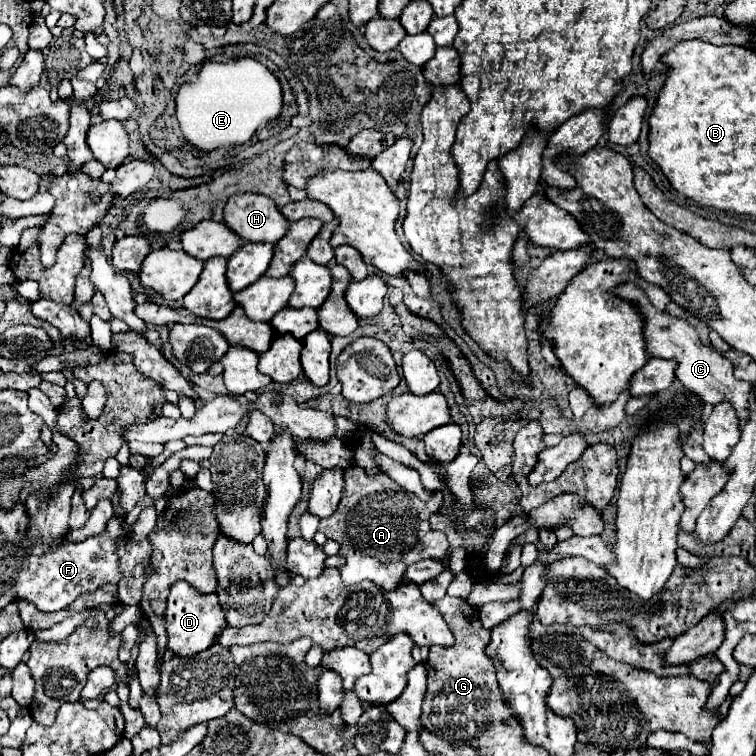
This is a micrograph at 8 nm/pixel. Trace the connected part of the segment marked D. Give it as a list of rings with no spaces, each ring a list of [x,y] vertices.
[[[179,580],[171,586],[171,592],[167,598],[165,620],[167,620],[167,634],[169,634],[167,648],[173,650],[181,658],[195,656],[195,654],[207,650],[211,644],[217,642],[217,636],[227,626],[225,612],[219,604],[219,596],[215,592],[201,594],[199,590],[195,590],[191,584],[187,584],[183,580]]]

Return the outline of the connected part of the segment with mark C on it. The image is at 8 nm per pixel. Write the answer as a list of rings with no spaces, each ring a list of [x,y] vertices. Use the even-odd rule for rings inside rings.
[[[625,284],[623,296],[635,296],[635,300],[639,300],[639,304],[643,304],[643,312],[647,312],[647,350],[649,350],[649,354],[675,360],[679,364],[679,368],[675,370],[675,376],[683,384],[683,388],[687,388],[689,392],[695,392],[703,402],[709,402],[709,404],[719,404],[719,402],[727,400],[737,410],[737,416],[741,420],[745,420],[751,384],[737,380],[733,376],[731,360],[727,360],[725,356],[715,352],[711,346],[701,344],[697,332],[685,320],[679,320],[667,312],[657,312],[651,306],[643,288],[635,288],[635,284]]]

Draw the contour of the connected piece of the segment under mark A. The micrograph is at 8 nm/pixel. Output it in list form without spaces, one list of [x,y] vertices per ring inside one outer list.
[[[347,468],[345,470],[345,490],[343,490],[343,500],[339,502],[339,508],[335,510],[333,516],[321,520],[319,524],[319,532],[323,532],[329,540],[337,540],[341,544],[341,554],[347,558],[345,566],[341,568],[341,578],[343,578],[343,584],[345,586],[353,586],[353,584],[359,584],[363,580],[369,580],[373,584],[377,584],[379,588],[383,590],[393,590],[401,584],[403,580],[403,574],[407,570],[407,566],[411,562],[415,562],[417,558],[421,558],[421,552],[427,548],[429,550],[429,544],[423,542],[423,540],[445,540],[445,538],[439,538],[439,534],[443,532],[437,532],[433,528],[429,528],[429,516],[439,510],[441,506],[441,500],[443,500],[443,492],[437,490],[429,502],[423,502],[419,500],[415,494],[409,494],[405,492],[403,488],[399,488],[399,484],[395,484],[389,476],[381,474],[381,476],[367,476],[361,468]]]

